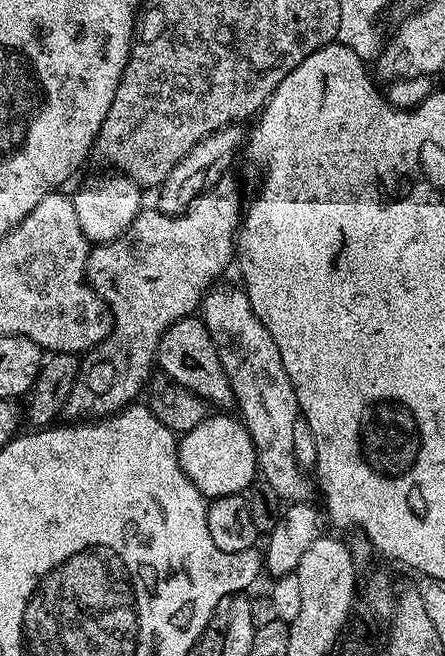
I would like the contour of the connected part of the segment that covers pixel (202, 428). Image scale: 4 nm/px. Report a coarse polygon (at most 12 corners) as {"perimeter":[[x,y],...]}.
{"perimeter":[[210,414],[179,437],[178,462],[205,498],[257,479],[244,421]]}

